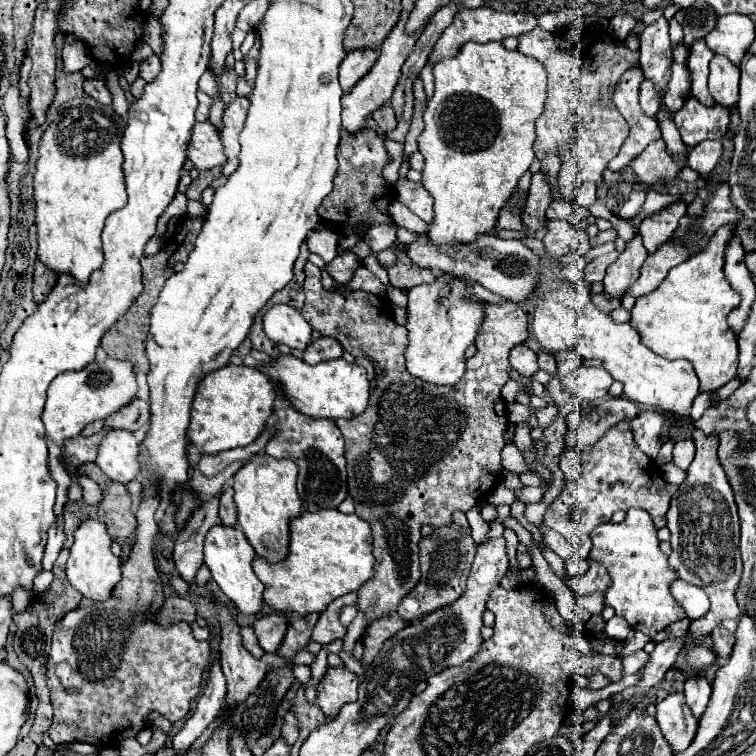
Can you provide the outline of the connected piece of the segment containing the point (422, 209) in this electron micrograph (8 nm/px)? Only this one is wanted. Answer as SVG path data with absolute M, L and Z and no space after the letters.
M405 178L405 180L399 180L393 190L395 190L395 196L411 212L415 212L427 224L433 222L433 198L429 196L429 192L423 188L421 182L411 182Z

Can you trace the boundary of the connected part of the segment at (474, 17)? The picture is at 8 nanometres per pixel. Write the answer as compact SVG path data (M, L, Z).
M475 8L475 10L461 10L455 14L453 24L445 28L445 32L441 34L441 38L437 40L431 60L437 62L441 58L449 58L455 56L455 52L459 50L459 46L463 46L465 42L473 40L473 42L491 42L491 40L503 40L507 36L521 36L525 32L531 32L537 26L537 10L519 10L519 12L497 12L493 8Z

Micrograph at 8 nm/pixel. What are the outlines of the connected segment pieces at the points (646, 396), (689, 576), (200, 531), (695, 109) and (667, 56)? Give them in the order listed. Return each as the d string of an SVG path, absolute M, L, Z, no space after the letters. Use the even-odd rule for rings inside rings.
M585 280L575 286L569 282L557 282L557 286L559 288L543 294L541 304L535 306L533 312L531 328L539 346L551 354L573 350L581 358L599 358L613 380L623 382L625 396L629 400L687 418L693 400L699 394L699 380L693 372L693 366L687 360L669 362L657 356L645 344L641 344L635 328L629 324L615 324L593 304L591 282Z
M699 428L693 430L691 438L697 446L697 456L691 462L691 466L687 468L687 480L675 492L673 500L671 500L671 508L667 512L667 528L671 530L669 542L673 546L669 564L675 568L675 572L679 574L681 580L691 582L693 586L699 586L705 590L705 594L709 596L711 608L705 616L691 622L687 634L683 634L681 638L663 640L655 646L655 650L649 658L649 664L641 670L643 680L637 684L637 688L641 688L643 694L627 700L629 708L615 714L613 722L625 718L629 714L629 710L635 708L635 704L645 698L645 692L649 688L653 688L659 680L663 680L665 672L675 664L681 648L685 648L687 644L697 644L697 642L705 640L713 632L713 628L719 626L723 620L727 620L727 618L737 620L741 616L741 610L737 608L737 600L735 600L735 590L737 590L739 576L741 576L739 516L737 516L737 506L733 500L733 490L731 490L725 470L721 468L721 462L717 458L719 438L717 438L717 432L705 434ZM703 580L721 580L721 582L703 582Z
M213 498L213 502L203 504L189 518L187 526L177 534L173 548L173 562L179 576L187 584L193 584L197 570L203 564L203 540L207 532L217 524L221 524L221 520L217 516L217 498Z
M691 96L675 118L681 138L693 148L703 140L723 140L729 126L729 108L721 108L721 104L703 106L695 96Z
M659 18L655 24L643 30L639 54L645 78L651 80L659 90L665 90L671 80L671 64L673 64L669 24L665 18Z

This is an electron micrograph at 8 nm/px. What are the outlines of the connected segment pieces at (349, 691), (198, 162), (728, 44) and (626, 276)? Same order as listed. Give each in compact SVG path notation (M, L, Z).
M329 668L329 672L319 684L317 706L327 718L333 718L337 716L341 706L357 700L357 686L357 676L347 668Z
M211 122L195 124L193 140L189 142L189 160L199 170L225 166L223 142L221 142L217 128L213 128Z
M727 14L719 16L715 28L705 36L707 46L715 54L727 56L733 64L739 64L749 48L749 44L755 40L753 20L743 14Z
M635 232L635 236L627 242L625 252L619 254L619 258L607 268L607 276L603 280L605 284L605 294L609 296L623 296L625 288L629 288L637 276L639 276L639 268L645 262L647 256L647 248L643 246L641 234Z

